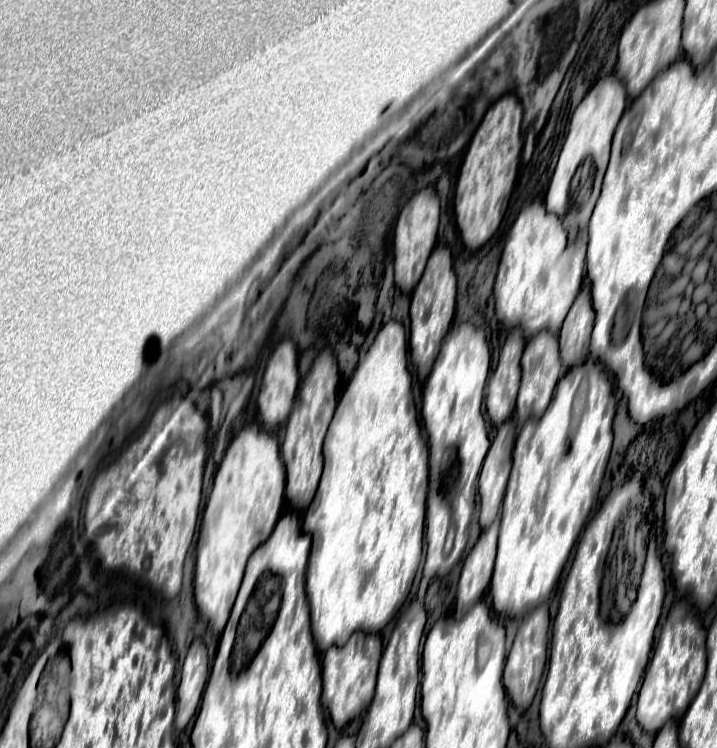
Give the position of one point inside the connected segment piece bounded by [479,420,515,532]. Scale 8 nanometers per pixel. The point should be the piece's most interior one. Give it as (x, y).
(495, 474)

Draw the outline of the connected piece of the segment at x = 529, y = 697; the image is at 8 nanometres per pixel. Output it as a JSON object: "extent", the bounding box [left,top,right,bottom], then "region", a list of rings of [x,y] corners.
{"extent":[505,606,549,712],"region":[[[539,606],[523,618],[517,638],[513,642],[511,654],[505,664],[505,688],[507,688],[507,694],[511,696],[511,702],[521,712],[525,712],[531,706],[537,694],[541,676],[547,666],[547,658],[549,658],[549,614],[547,614],[547,606]]]}

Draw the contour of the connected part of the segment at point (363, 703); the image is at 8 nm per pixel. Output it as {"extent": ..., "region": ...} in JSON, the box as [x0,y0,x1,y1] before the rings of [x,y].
{"extent":[323,636,383,732],"region":[[[365,636],[363,650],[359,650],[351,642],[347,644],[347,648],[343,648],[343,652],[339,652],[337,648],[331,648],[331,652],[323,656],[323,706],[329,710],[337,730],[343,732],[345,726],[349,726],[355,718],[359,718],[373,702],[381,654],[383,654],[381,638]]]}

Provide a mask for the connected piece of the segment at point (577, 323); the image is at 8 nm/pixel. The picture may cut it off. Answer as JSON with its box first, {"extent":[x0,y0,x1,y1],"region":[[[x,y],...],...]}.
{"extent":[561,288,595,372],"region":[[[583,288],[577,300],[573,302],[561,328],[563,372],[585,362],[589,354],[589,338],[591,338],[593,320],[595,320],[595,310],[591,304],[591,294],[587,288]]]}

